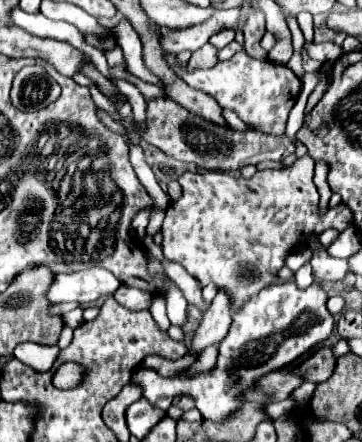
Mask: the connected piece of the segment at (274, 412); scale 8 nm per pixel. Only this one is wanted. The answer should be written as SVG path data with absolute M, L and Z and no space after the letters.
M289 397L281 402L265 404L264 410L268 416L275 420L288 411L291 411L294 406L295 400L292 397Z

